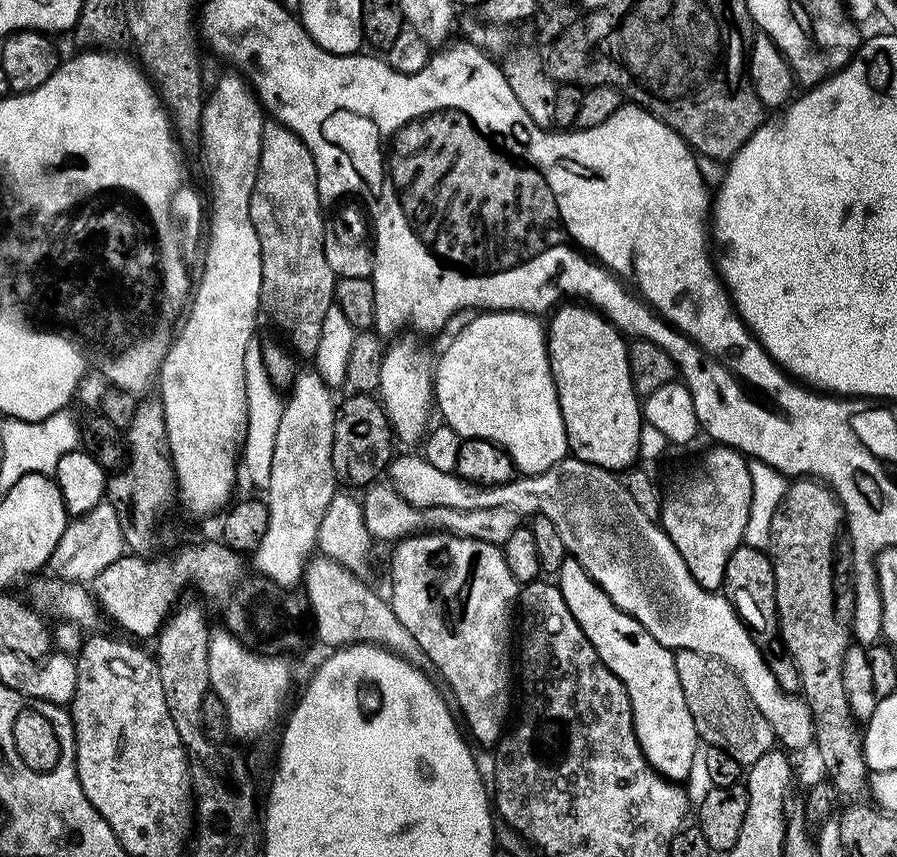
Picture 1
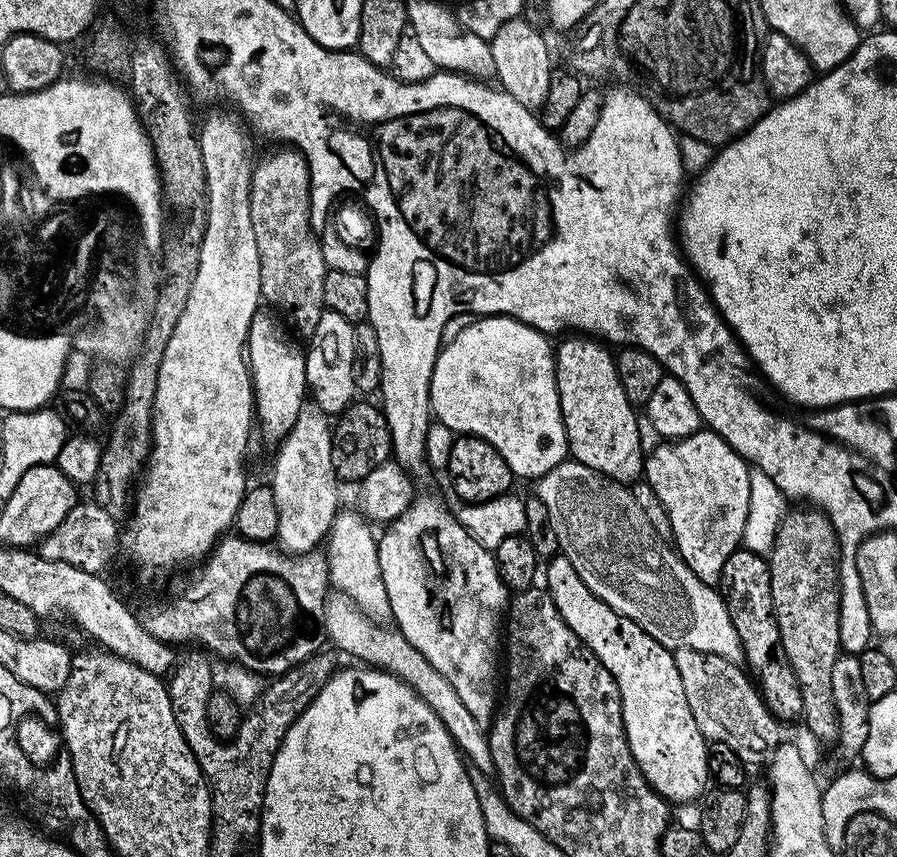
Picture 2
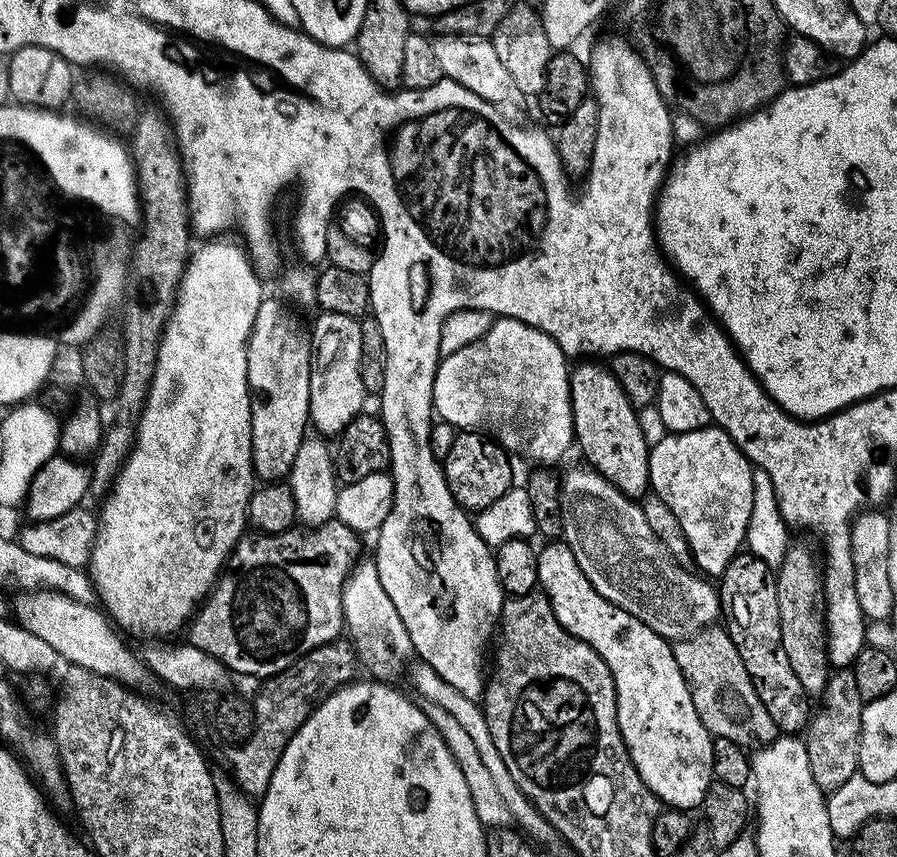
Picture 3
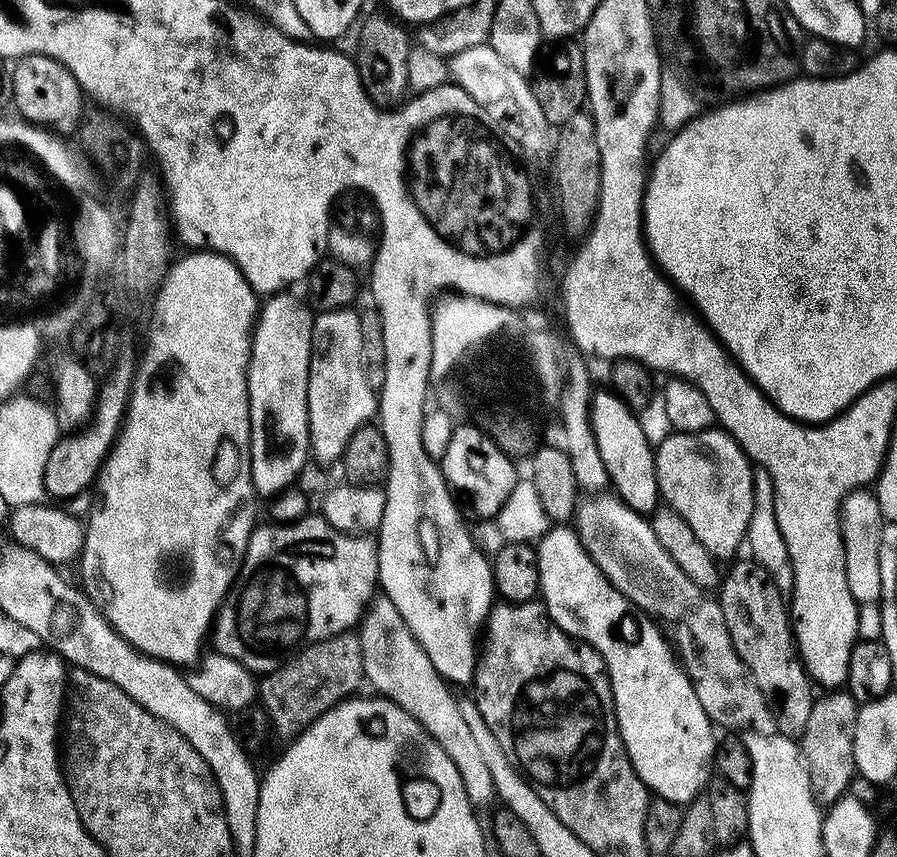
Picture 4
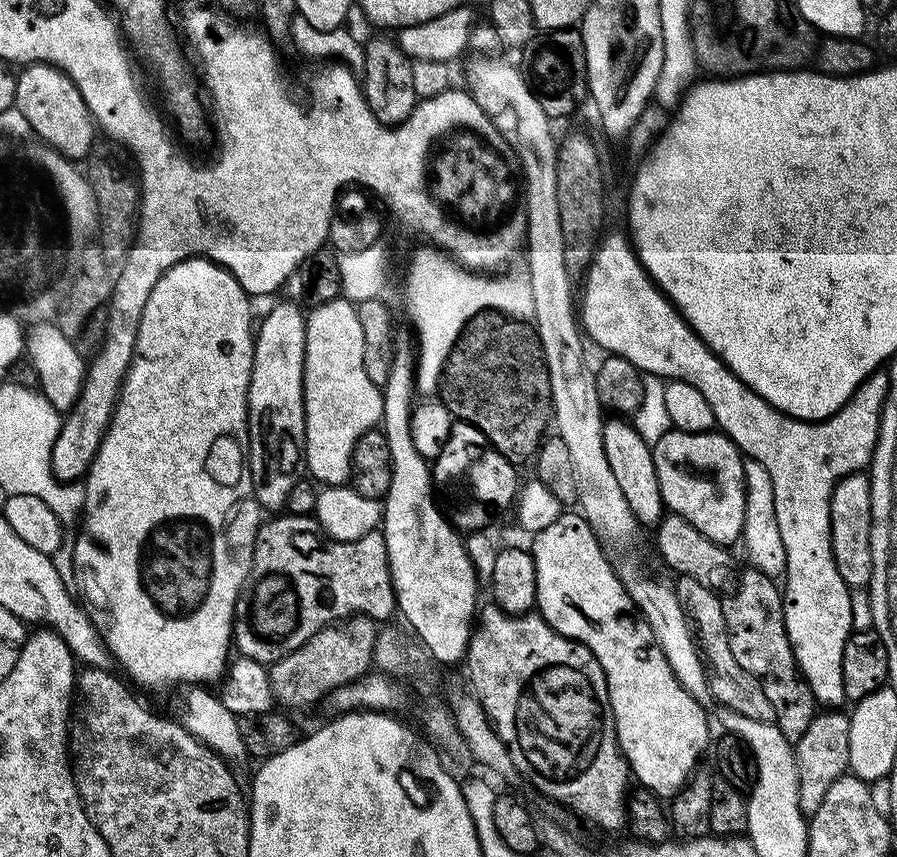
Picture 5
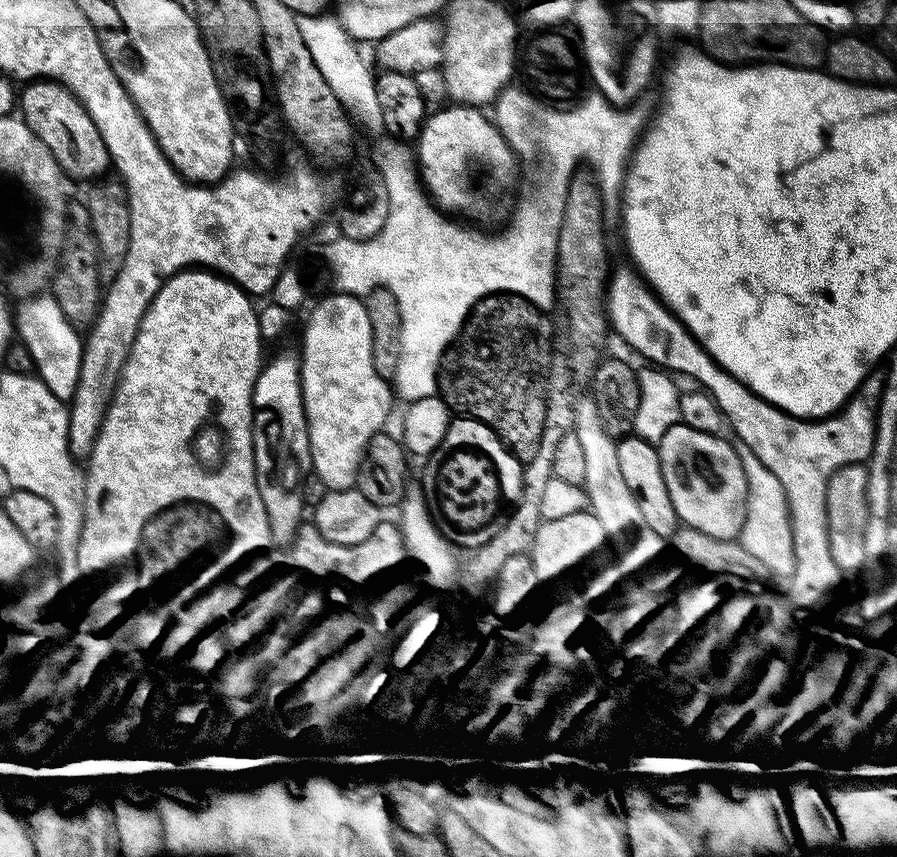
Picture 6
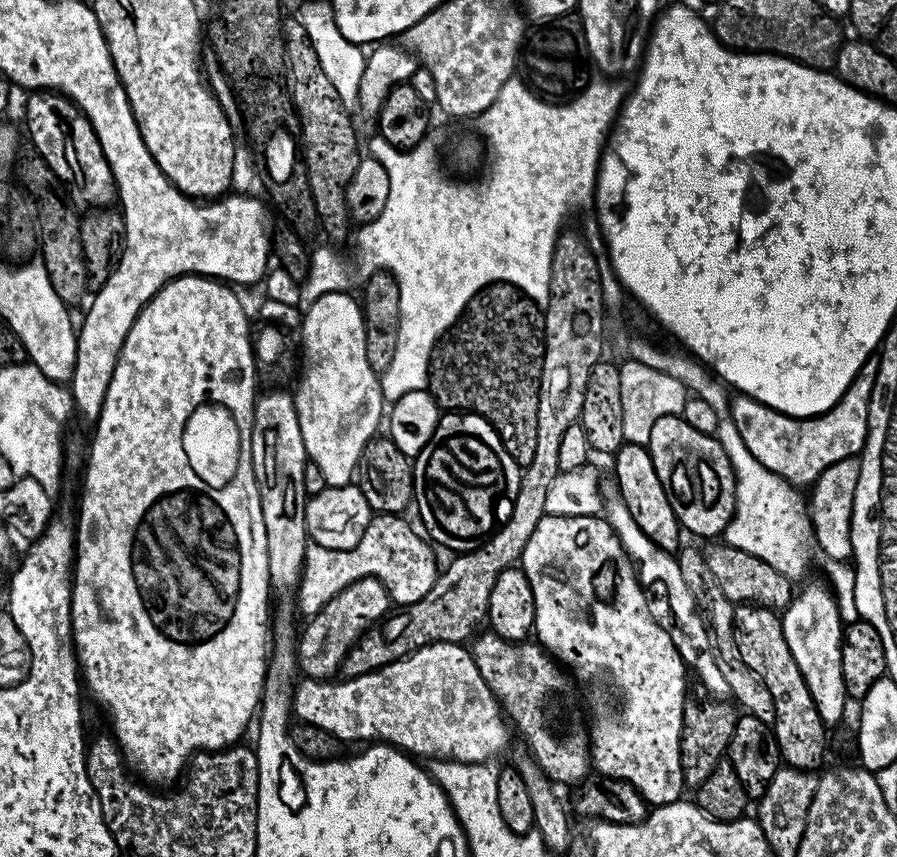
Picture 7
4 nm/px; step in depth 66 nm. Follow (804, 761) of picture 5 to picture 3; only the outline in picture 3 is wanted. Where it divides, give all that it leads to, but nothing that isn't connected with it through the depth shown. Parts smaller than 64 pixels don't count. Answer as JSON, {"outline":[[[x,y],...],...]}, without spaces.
{"outline":[[[851,667],[835,669],[826,682],[820,709],[815,709],[806,729],[807,735],[816,736],[807,741],[810,770],[822,792],[838,790],[860,766],[860,735],[862,734],[862,710],[865,700],[858,694],[858,685]]]}

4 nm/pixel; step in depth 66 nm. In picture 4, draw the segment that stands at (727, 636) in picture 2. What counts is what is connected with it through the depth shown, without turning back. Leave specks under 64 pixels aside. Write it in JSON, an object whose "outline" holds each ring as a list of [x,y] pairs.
{"outline":[[[588,494],[577,503],[574,529],[582,546],[616,589],[642,612],[657,621],[679,622],[693,604],[701,599],[701,589],[678,570],[674,558],[662,550],[654,538],[651,523],[641,513],[630,510],[615,494]]]}

